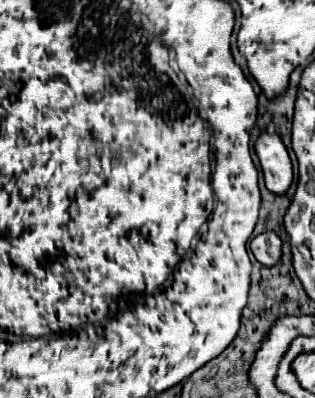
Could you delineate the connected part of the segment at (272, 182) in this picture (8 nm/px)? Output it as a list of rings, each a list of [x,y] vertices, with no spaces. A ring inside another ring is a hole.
[[[270,132],[262,134],[256,142],[256,154],[260,158],[266,188],[274,196],[284,196],[294,180],[294,172],[292,172],[292,160],[280,136]]]

